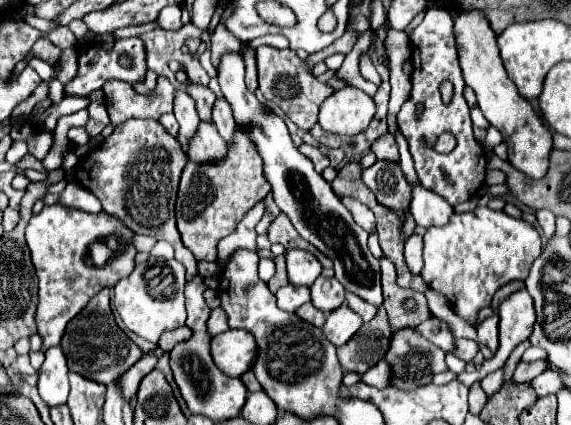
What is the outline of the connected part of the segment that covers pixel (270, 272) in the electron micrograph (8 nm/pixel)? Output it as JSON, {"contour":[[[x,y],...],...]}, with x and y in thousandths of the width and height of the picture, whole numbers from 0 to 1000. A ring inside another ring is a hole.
{"contour":[[[455,607],[452,619],[452,645],[462,664],[469,664],[482,645],[482,621],[469,607]]]}

